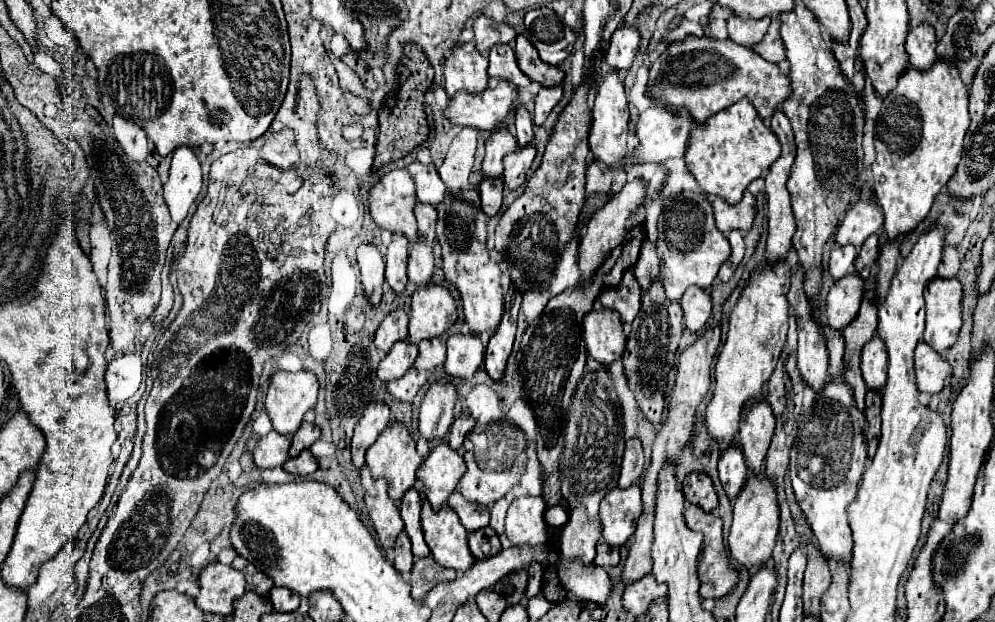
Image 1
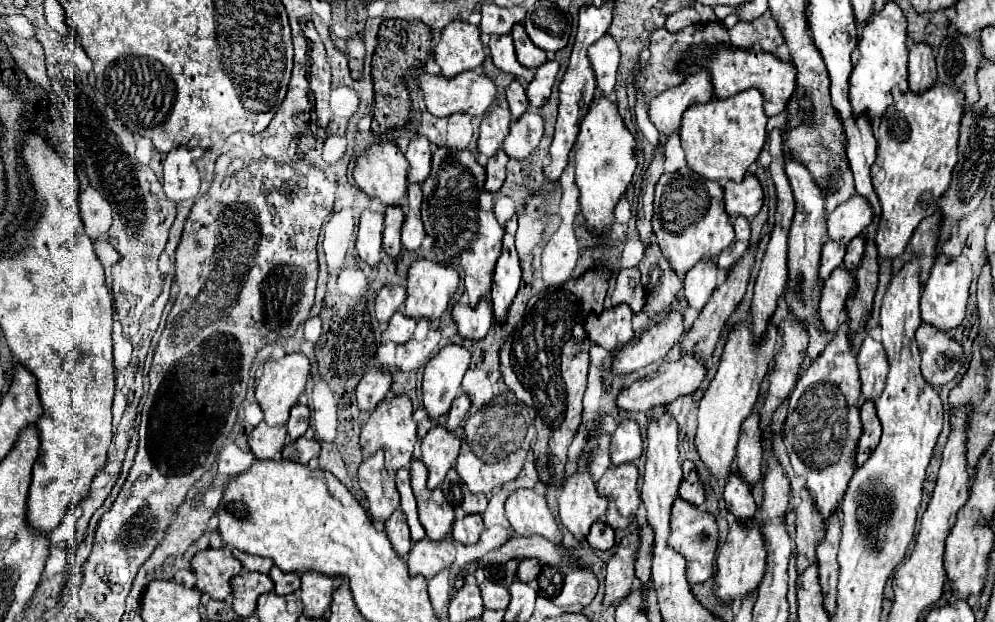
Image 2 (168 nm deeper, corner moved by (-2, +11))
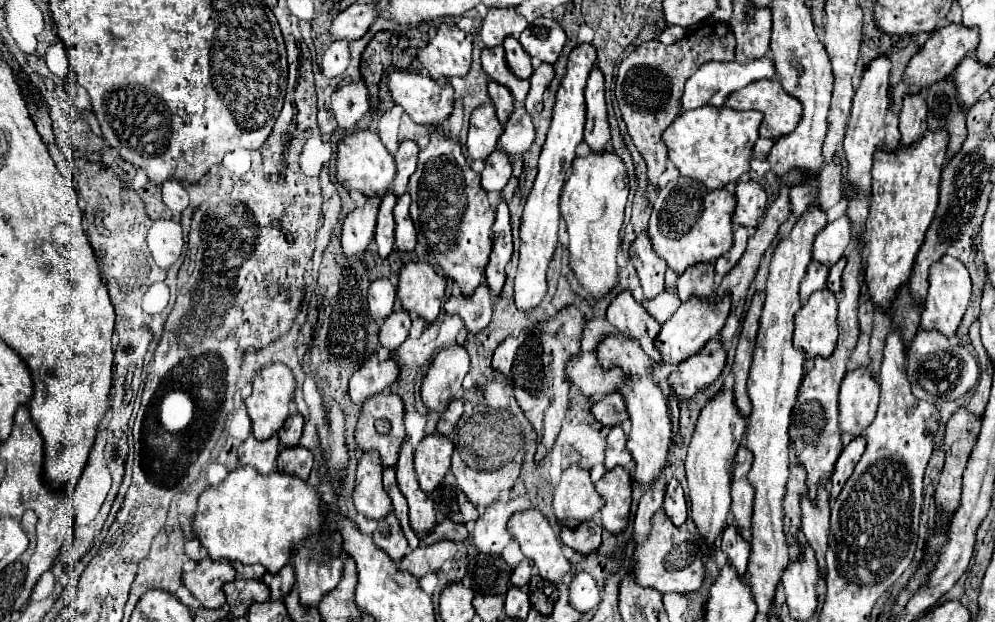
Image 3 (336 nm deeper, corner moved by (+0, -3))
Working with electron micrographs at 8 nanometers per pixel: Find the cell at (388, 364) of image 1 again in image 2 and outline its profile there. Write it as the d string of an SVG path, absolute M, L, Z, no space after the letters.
M396 312L392 316L392 320L388 322L388 328L384 330L382 340L384 342L394 342L394 344L406 344L412 338L414 328L416 328L416 320Z

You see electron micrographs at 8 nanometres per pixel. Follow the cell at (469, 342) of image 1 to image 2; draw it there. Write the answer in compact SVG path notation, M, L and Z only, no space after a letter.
M480 300L476 308L454 304L452 318L458 324L460 338L472 338L472 340L482 340L488 334L494 320L488 300Z

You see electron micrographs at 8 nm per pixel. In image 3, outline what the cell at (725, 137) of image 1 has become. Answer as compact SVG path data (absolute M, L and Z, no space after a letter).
M702 106L698 110L682 112L664 130L662 142L668 148L668 158L682 176L702 182L708 190L718 190L738 182L738 178L750 170L752 146L758 140L760 122L762 114L758 110L740 112L728 106Z

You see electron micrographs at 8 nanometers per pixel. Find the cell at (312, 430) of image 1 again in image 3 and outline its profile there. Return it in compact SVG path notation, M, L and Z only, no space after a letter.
M292 414L286 418L282 430L278 432L278 438L284 446L296 446L300 436L302 436L302 426L304 426L304 418L300 414Z

